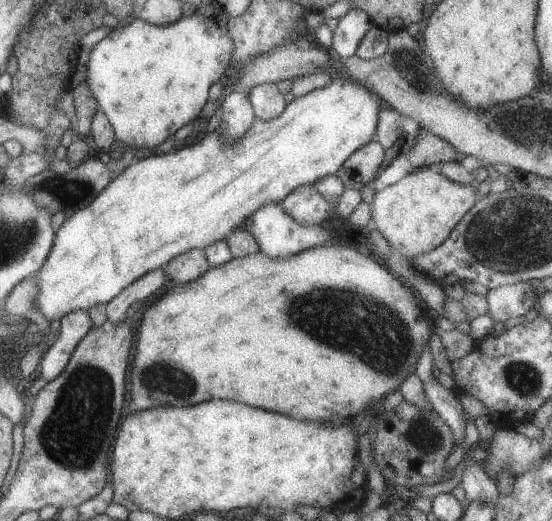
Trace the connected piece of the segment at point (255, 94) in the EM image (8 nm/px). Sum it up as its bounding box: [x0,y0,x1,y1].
[247,83,286,122]

